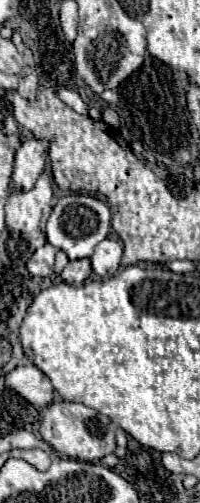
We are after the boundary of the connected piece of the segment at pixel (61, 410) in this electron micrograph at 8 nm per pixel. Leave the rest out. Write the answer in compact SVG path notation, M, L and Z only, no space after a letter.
M56 399L42 411L42 425L40 425L42 439L48 445L52 445L60 455L66 455L70 459L98 461L104 455L114 453L116 449L114 433L116 433L116 423L112 423L106 415L82 403L68 403Z

